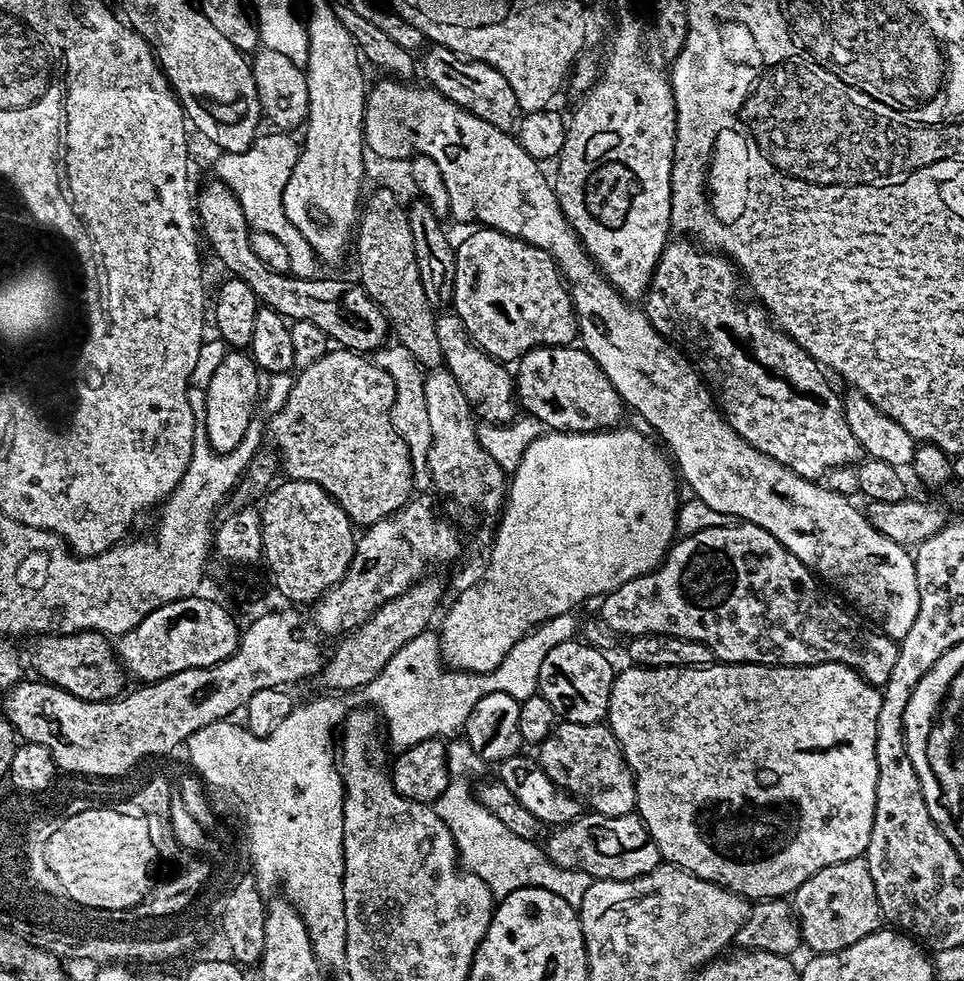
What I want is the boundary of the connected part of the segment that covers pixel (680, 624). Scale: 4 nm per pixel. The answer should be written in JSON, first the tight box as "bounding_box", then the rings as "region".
{"bounding_box":[598,522,898,686],"region":[[[732,522],[728,525],[700,529],[697,533],[681,535],[668,549],[668,555],[664,557],[664,562],[657,566],[653,572],[630,578],[630,582],[622,582],[622,586],[618,586],[618,590],[607,593],[599,601],[599,604],[601,604],[598,619],[617,637],[631,638],[642,634],[666,634],[674,638],[702,642],[710,648],[717,661],[722,664],[771,664],[773,666],[845,664],[847,668],[854,669],[867,684],[882,686],[888,681],[890,670],[894,668],[894,662],[898,660],[897,641],[891,640],[889,636],[884,635],[875,627],[861,622],[847,607],[844,607],[844,609],[839,608],[836,604],[827,604],[824,601],[823,594],[820,593],[819,587],[821,588],[821,585],[818,583],[812,569],[807,568],[798,558],[794,558],[794,554],[790,554],[790,550],[786,550],[786,546],[782,546],[782,542],[778,542],[778,538],[774,538],[774,534],[770,534],[753,524]]]}

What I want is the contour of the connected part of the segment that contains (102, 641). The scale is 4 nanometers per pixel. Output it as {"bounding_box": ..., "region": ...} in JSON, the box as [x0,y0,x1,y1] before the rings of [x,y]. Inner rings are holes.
{"bounding_box":[35,632,126,700],"region":[[[75,632],[69,636],[42,636],[37,635],[36,640],[36,672],[35,675],[43,680],[46,684],[55,684],[56,687],[66,690],[70,694],[74,694],[79,700],[110,700],[125,691],[124,680],[126,681],[126,673],[114,651],[113,645],[110,643],[109,637],[102,632]]]}

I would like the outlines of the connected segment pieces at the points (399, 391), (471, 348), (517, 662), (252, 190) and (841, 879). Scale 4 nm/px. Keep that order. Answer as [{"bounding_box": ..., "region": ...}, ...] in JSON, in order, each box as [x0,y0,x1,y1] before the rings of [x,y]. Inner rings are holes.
[{"bounding_box":[372,342,432,489],"region":[[[395,342],[378,348],[373,353],[372,359],[378,368],[384,370],[394,381],[396,394],[394,406],[391,407],[391,424],[398,432],[398,436],[406,442],[408,452],[411,455],[413,485],[417,489],[424,487],[427,489],[431,485],[427,460],[432,435],[430,434],[430,418],[426,415],[422,370],[409,350]]]},{"bounding_box":[436,314,518,425],"region":[[[454,314],[437,315],[436,330],[438,332],[438,346],[442,346],[443,367],[447,368],[449,374],[458,382],[462,388],[462,394],[468,399],[473,413],[483,423],[505,425],[517,415],[518,397],[514,376],[511,371],[507,372],[505,365],[487,356],[477,344],[468,339],[464,325]]]},{"bounding_box":[362,612,578,750],"region":[[[568,612],[538,625],[512,647],[499,666],[483,674],[446,667],[440,656],[439,635],[425,630],[390,658],[378,675],[364,685],[362,695],[378,713],[387,743],[393,749],[403,750],[423,740],[449,738],[463,729],[466,718],[470,718],[470,710],[474,710],[474,705],[486,698],[486,694],[505,692],[517,698],[537,695],[540,687],[538,670],[542,670],[546,654],[550,654],[554,646],[562,646],[562,642],[577,635],[578,620],[576,624],[574,617]]]},{"bounding_box":[213,130,318,279],"region":[[[280,130],[269,133],[257,135],[255,142],[245,151],[219,153],[213,175],[236,195],[251,225],[257,226],[261,232],[274,234],[286,246],[289,273],[300,279],[313,279],[318,267],[313,248],[282,210],[282,191],[297,162],[299,143],[294,142],[289,133]]]},{"bounding_box":[794,859,882,953],"region":[[[867,859],[847,860],[838,862],[834,866],[826,866],[818,870],[794,893],[794,911],[796,919],[800,922],[800,938],[803,947],[809,948],[809,953],[837,952],[846,950],[846,946],[854,946],[862,938],[877,931],[881,927],[882,917],[878,906],[878,894],[874,894],[874,878],[870,878]]]}]

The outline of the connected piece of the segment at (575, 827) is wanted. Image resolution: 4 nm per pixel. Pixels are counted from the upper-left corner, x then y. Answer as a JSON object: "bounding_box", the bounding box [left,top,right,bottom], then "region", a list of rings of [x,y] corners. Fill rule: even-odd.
{"bounding_box":[546,811,662,880],"region":[[[589,811],[549,832],[552,833],[546,843],[548,857],[558,866],[585,872],[593,880],[633,880],[650,874],[662,863],[650,830],[635,812],[625,816],[603,816]]]}

